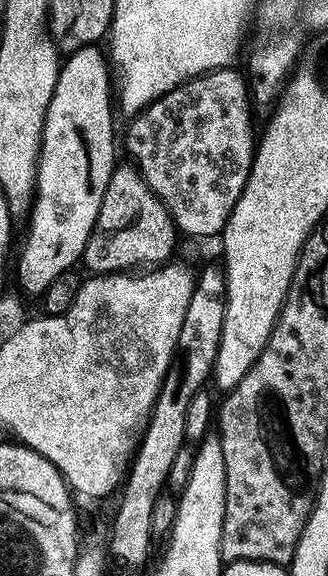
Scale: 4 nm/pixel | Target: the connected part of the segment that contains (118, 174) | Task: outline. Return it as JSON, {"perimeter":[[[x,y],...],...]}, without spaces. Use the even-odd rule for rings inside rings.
{"perimeter":[[[114,165],[113,175],[109,177],[103,192],[103,204],[99,208],[97,222],[85,245],[83,266],[85,262],[89,272],[97,276],[129,272],[146,264],[164,263],[172,259],[169,257],[179,239],[179,231],[173,224],[169,209],[157,199],[136,165],[128,165]]]}

